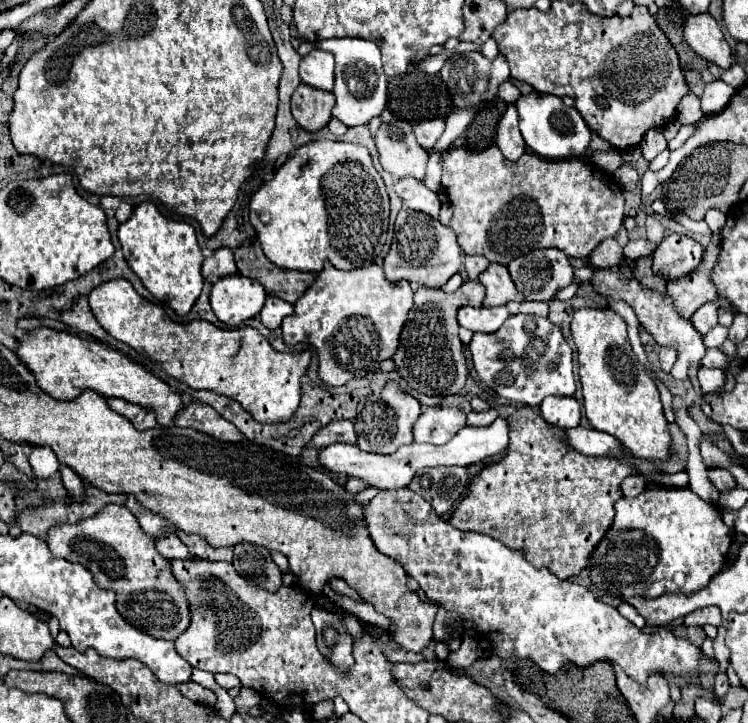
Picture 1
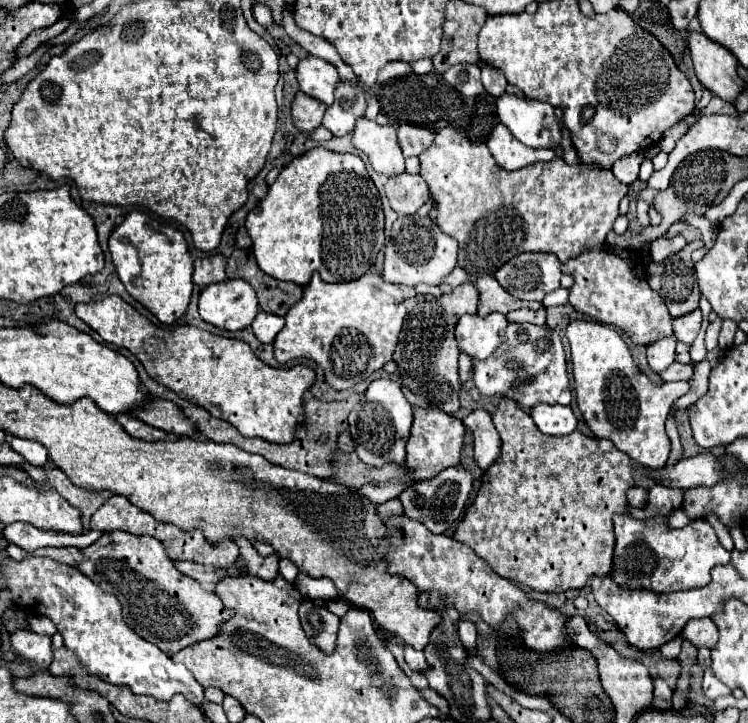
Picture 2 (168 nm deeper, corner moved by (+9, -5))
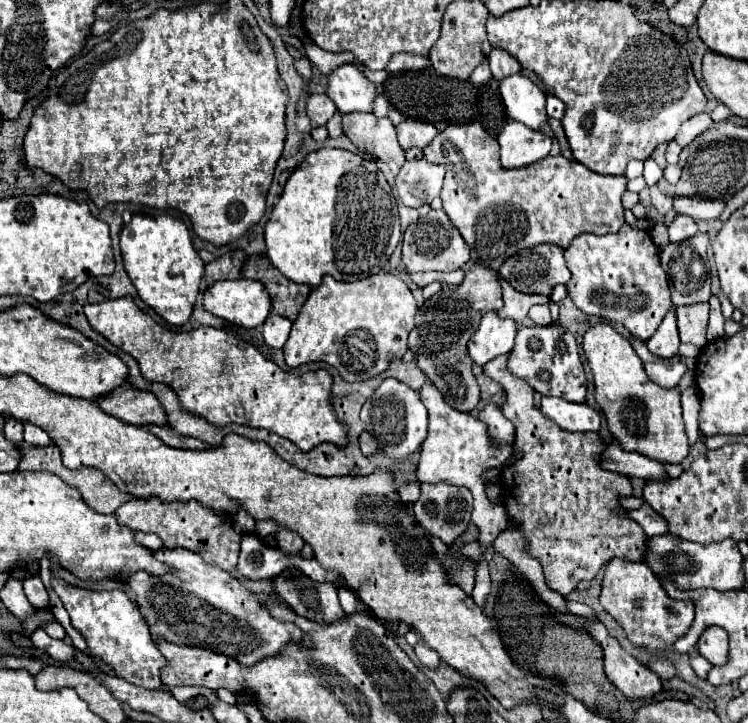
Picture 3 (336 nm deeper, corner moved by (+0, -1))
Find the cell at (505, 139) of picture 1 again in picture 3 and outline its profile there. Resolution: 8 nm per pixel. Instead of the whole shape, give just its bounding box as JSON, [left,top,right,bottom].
[499,121,551,169]

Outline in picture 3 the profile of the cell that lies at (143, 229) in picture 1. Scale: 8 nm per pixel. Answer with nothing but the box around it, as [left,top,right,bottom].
[121,215,203,325]

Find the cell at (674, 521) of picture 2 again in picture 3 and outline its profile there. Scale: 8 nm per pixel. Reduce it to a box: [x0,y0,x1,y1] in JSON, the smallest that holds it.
[629,503,667,537]

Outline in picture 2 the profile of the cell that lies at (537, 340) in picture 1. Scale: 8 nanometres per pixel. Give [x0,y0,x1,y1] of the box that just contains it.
[472,323,572,409]

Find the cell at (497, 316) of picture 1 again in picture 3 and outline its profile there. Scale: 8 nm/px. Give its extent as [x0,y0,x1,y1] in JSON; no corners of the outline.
[469,311,517,365]

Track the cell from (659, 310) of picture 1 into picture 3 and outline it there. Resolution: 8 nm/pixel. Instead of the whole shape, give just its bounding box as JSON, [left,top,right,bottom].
[565,225,671,341]

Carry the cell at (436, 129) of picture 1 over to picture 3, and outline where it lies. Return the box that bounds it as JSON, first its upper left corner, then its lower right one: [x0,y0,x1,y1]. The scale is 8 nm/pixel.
[397,119,437,149]

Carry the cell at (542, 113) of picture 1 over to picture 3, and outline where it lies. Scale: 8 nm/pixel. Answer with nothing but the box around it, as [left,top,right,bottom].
[499,75,547,129]

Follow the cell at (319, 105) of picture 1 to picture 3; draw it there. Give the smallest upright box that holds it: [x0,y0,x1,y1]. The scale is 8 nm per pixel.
[305,95,337,127]

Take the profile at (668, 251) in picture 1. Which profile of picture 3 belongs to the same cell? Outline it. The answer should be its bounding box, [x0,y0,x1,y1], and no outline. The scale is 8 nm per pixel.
[669,215,697,243]

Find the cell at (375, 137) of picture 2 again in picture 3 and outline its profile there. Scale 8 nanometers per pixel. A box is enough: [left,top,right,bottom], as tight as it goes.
[343,113,405,163]

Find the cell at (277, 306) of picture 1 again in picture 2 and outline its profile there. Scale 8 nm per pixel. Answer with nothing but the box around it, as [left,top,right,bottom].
[252,311,284,343]

